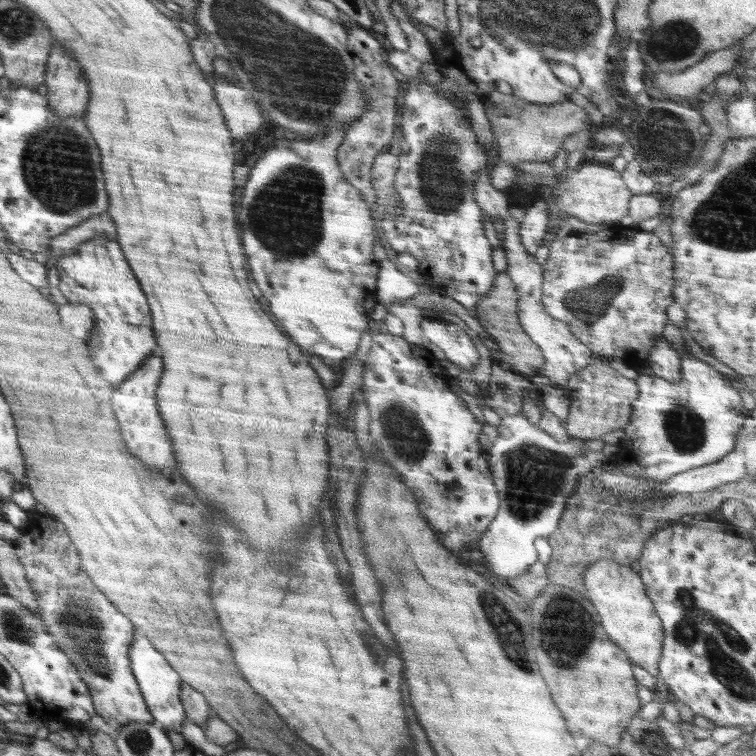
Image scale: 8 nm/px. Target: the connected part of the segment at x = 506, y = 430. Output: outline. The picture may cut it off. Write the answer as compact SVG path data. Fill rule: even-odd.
M524 414L502 418L497 430L498 437L487 449L487 461L499 497L500 513L478 536L478 550L484 555L483 565L490 573L510 579L522 576L536 563L536 539L547 538L556 531L567 498L575 492L580 478L598 479L604 472L612 472L614 465L606 458L608 451L588 450L584 439L570 435L566 442L558 442Z

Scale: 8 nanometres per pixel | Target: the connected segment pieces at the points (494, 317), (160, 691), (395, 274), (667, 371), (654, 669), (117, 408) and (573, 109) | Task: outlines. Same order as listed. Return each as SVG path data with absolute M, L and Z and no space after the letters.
M506 271L498 272L494 277L494 283L490 287L490 291L480 298L479 304L476 304L478 310L478 322L482 328L488 332L489 336L494 338L498 347L507 357L508 362L512 364L515 371L531 378L536 370L542 370L545 365L545 358L542 356L540 348L532 342L532 339L524 332L518 318L518 293L512 279L506 274Z
M136 638L136 644L132 644L132 650L128 650L128 655L130 655L132 673L136 677L140 692L155 723L168 732L172 730L172 732L181 733L182 724L186 722L187 718L184 705L178 698L180 696L178 674L170 668L170 664L164 660L164 656L160 656L160 652L156 652L156 648L152 648L152 644L146 638Z
M384 259L378 274L377 303L388 308L392 303L407 302L415 294L420 294L418 282L402 274L392 260Z
M658 337L654 347L648 355L648 366L652 374L666 381L680 381L682 370L680 370L680 355L672 347L672 344L664 337Z
M598 560L586 570L584 586L585 595L595 606L610 640L624 648L634 665L640 665L657 678L664 630L636 567L625 566L612 560Z
M158 354L146 357L138 369L130 373L120 385L113 387L114 392L112 392L112 408L114 414L118 414L118 424L122 426L126 448L134 456L140 456L140 460L144 460L146 464L158 468L166 468L174 464L174 456L172 456L174 448L170 446L170 438L164 432L164 424L160 420L158 406L156 406L156 389L160 383L162 364L164 362L160 360Z
M495 86L488 101L485 101L485 106L494 138L493 146L497 152L496 158L506 164L552 162L562 149L566 136L580 130L592 129L586 110L572 102L528 102L513 94L502 94Z

